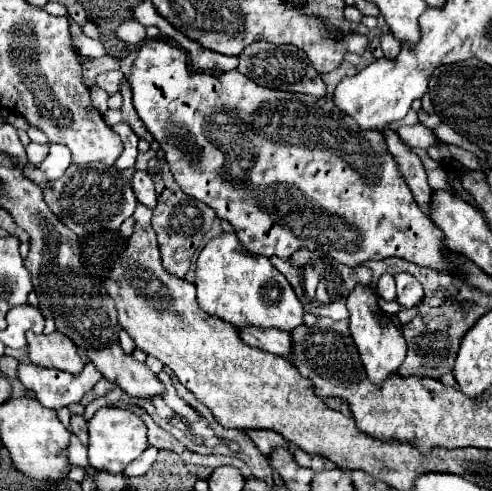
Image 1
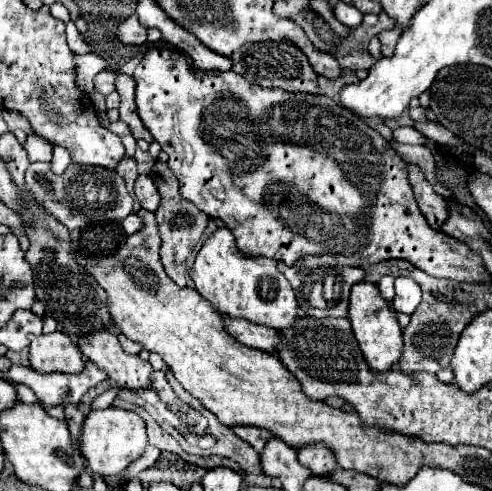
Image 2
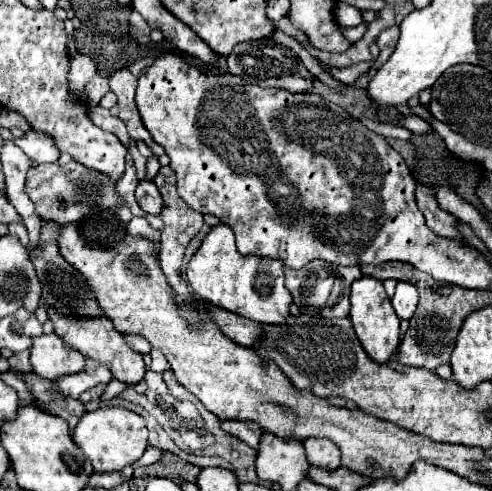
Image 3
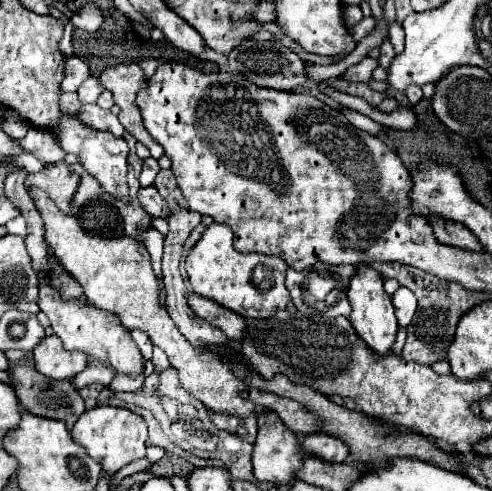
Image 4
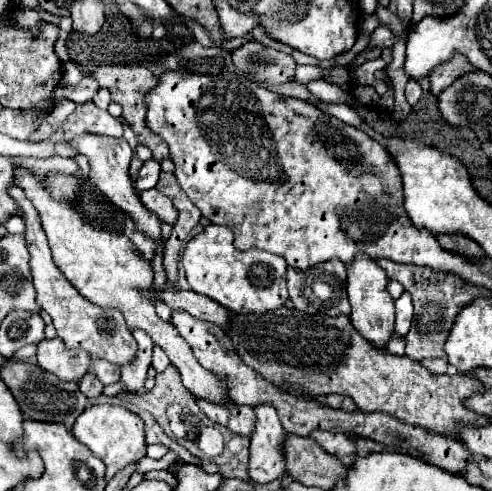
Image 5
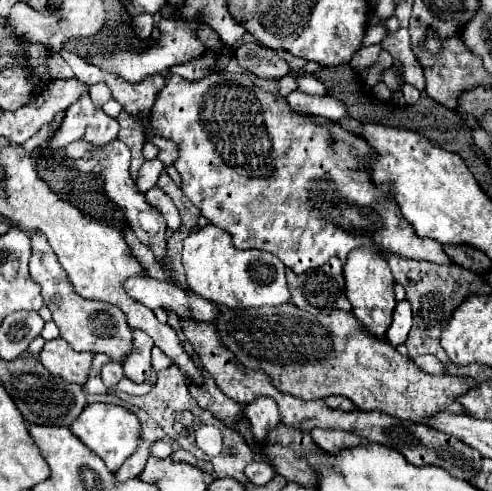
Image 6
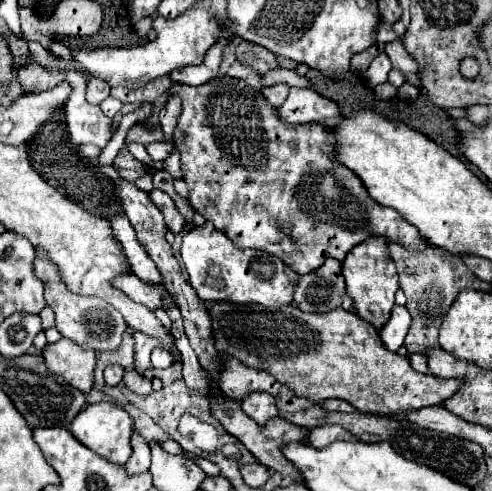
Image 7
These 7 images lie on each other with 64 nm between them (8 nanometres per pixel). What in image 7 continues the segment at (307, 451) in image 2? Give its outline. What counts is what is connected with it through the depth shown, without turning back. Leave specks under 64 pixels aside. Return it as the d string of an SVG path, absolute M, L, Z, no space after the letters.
M318 426L318 428L312 428L310 434L308 434L308 442L314 448L326 448L328 444L332 444L336 440L356 442L358 438L352 436L348 430L344 430L342 426Z

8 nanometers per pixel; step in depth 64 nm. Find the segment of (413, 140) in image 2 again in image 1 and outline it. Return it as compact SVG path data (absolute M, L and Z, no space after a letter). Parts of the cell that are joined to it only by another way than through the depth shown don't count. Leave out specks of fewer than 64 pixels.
M416 124L416 126L400 126L400 128L396 130L396 134L400 136L400 140L402 140L404 144L414 146L414 148L424 148L424 150L426 150L426 148L430 148L430 146L440 144L440 142L434 138L432 130L426 128L426 126L422 126L422 124Z

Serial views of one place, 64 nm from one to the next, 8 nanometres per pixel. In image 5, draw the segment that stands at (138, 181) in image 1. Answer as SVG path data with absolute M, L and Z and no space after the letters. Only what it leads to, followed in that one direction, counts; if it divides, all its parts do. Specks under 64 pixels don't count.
M150 188L150 190L140 192L140 198L142 198L144 206L150 208L162 222L176 224L176 208L168 200L168 196L164 196L162 192L158 192L156 188Z

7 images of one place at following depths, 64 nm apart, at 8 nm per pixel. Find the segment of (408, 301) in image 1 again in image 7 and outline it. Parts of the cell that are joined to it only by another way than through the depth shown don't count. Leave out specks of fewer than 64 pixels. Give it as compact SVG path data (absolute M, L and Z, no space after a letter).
M394 306L392 312L390 312L390 320L382 326L382 330L378 332L382 344L396 352L402 344L404 344L404 338L406 338L406 332L410 328L410 314L404 306Z

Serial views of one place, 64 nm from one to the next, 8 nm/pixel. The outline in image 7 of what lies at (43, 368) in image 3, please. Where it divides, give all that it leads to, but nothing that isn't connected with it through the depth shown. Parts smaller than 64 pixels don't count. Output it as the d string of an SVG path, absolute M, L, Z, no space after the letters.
M58 340L56 344L48 344L44 348L46 366L62 376L68 384L88 394L94 384L94 368L96 368L96 352L80 348L72 340Z

